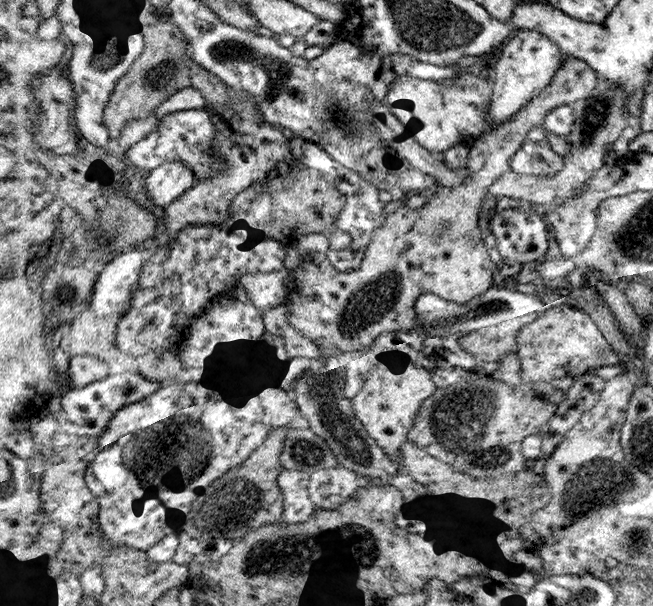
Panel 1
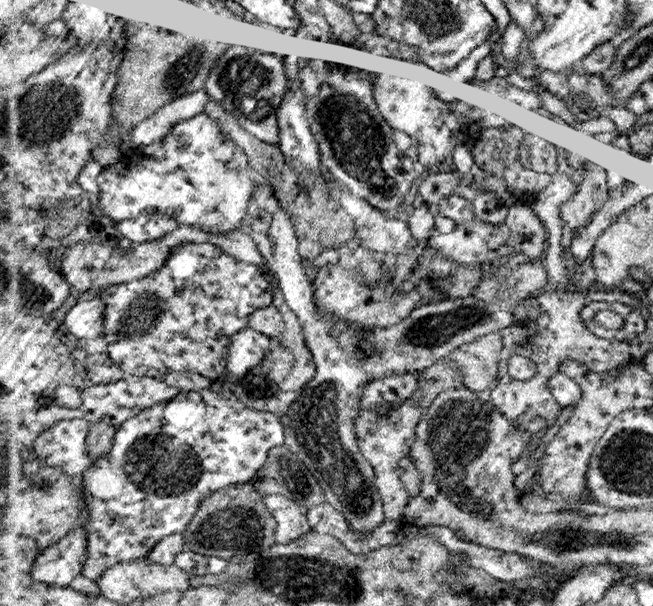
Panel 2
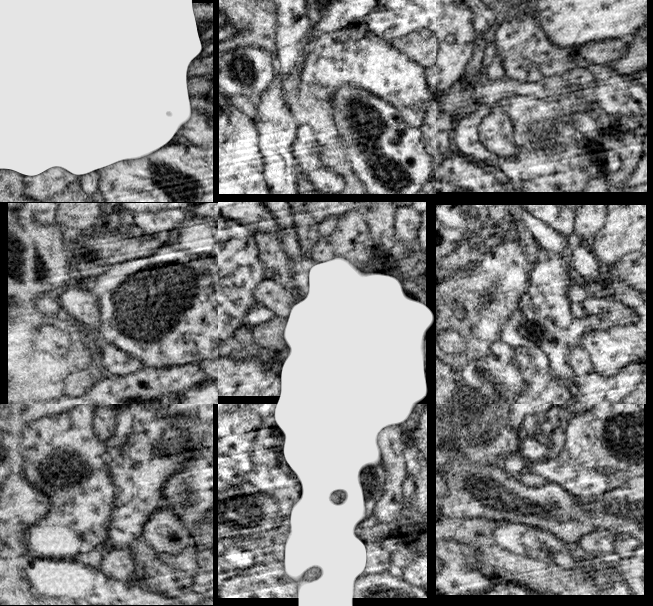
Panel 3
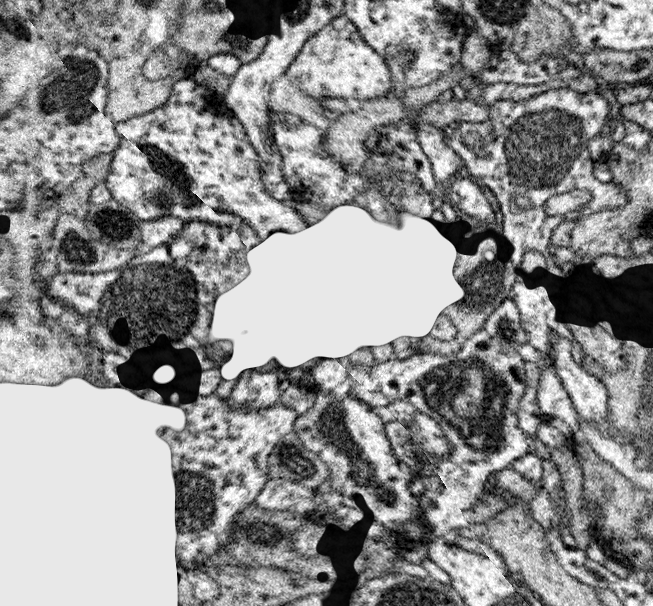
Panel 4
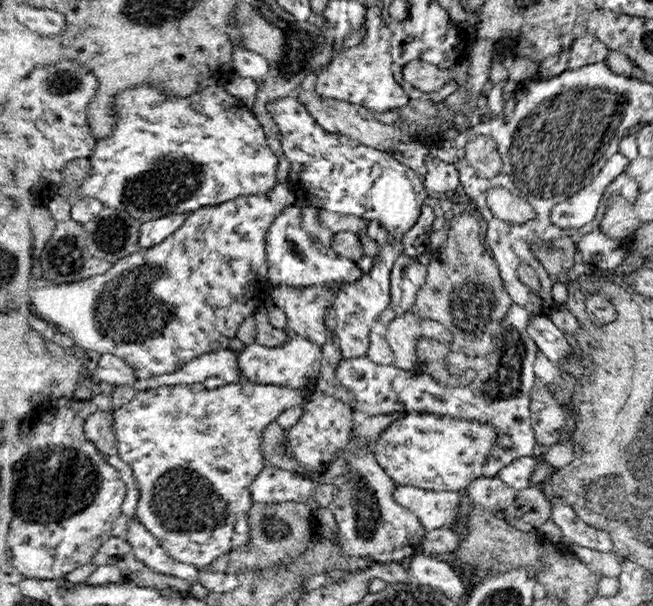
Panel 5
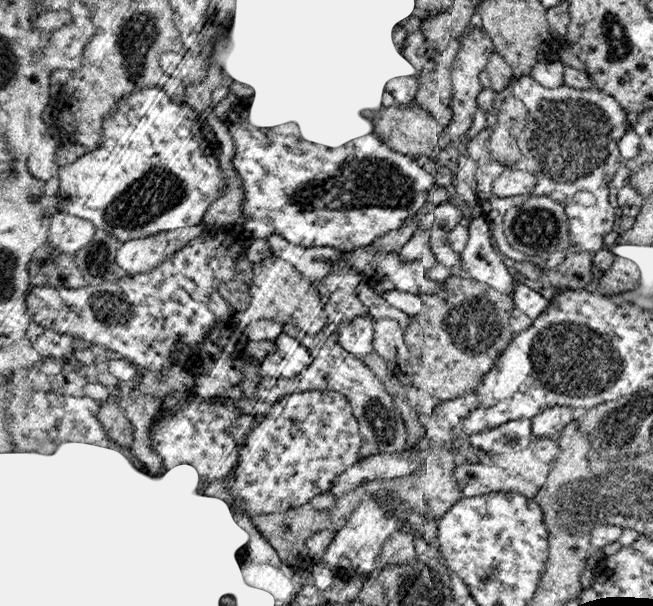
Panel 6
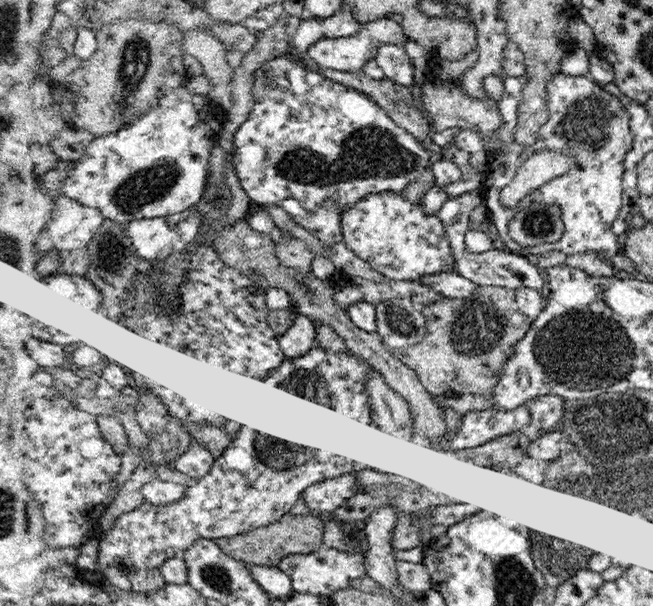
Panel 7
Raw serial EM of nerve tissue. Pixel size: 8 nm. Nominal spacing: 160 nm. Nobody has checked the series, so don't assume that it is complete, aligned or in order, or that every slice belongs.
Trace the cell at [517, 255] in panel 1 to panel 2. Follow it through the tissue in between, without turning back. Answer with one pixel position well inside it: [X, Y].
[473, 243]

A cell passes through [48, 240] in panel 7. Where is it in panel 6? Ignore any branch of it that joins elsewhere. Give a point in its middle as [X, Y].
[73, 235]

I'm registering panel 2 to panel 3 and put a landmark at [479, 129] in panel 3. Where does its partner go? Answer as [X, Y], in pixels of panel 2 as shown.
[482, 148]

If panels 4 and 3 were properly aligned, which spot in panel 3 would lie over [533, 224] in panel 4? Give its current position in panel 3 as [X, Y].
[548, 228]

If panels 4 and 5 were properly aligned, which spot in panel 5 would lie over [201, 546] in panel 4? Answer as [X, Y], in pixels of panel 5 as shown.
[204, 537]

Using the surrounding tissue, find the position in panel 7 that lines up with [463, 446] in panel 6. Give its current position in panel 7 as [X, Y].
[469, 441]

